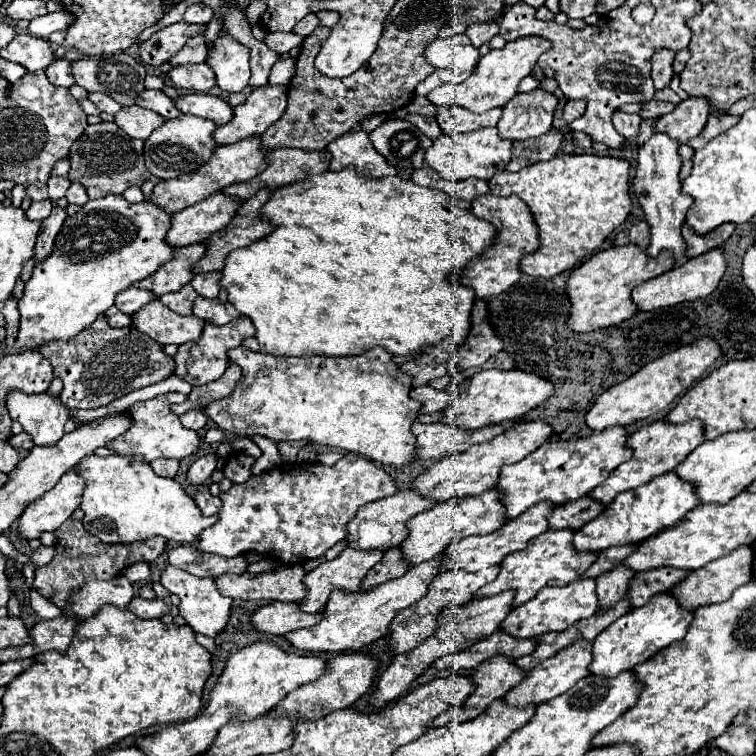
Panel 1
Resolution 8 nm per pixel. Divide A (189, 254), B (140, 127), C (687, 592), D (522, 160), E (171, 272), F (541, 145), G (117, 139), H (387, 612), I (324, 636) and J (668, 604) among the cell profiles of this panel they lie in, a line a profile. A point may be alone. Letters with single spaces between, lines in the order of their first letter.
A E
B
C
D F
G
H I
J

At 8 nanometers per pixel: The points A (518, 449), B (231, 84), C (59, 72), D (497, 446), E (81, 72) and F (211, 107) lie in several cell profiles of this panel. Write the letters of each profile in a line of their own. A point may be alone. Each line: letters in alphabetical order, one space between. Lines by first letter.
A D
B
C
E
F

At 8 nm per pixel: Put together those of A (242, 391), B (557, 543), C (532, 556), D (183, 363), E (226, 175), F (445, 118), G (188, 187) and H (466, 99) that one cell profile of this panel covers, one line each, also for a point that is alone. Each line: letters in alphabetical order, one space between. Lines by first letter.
A
B C
D
E G
F
H

